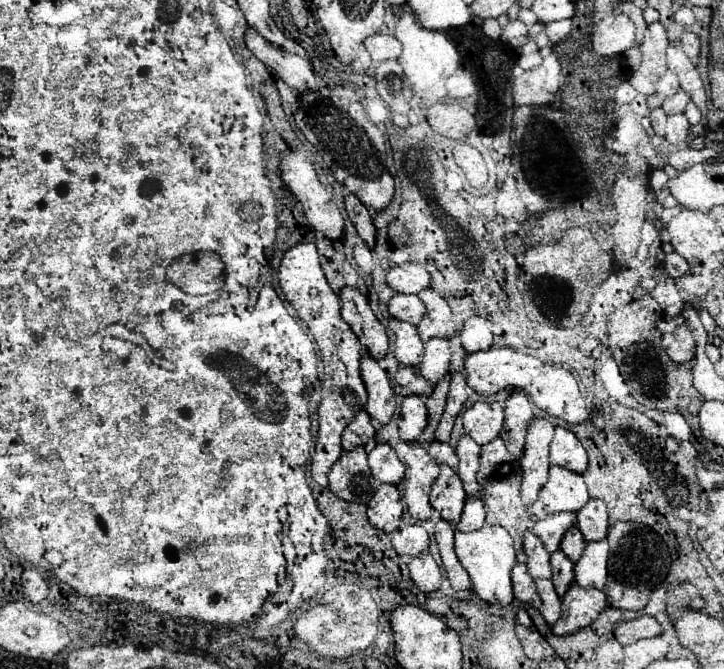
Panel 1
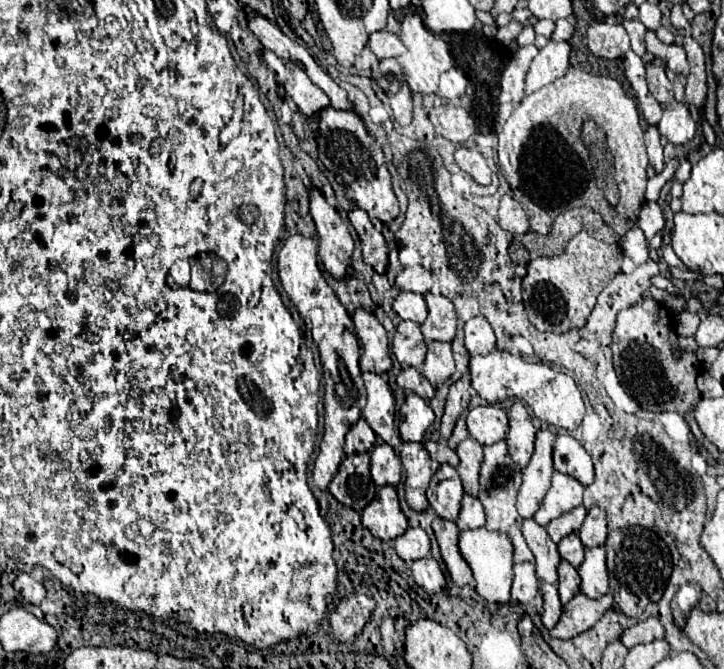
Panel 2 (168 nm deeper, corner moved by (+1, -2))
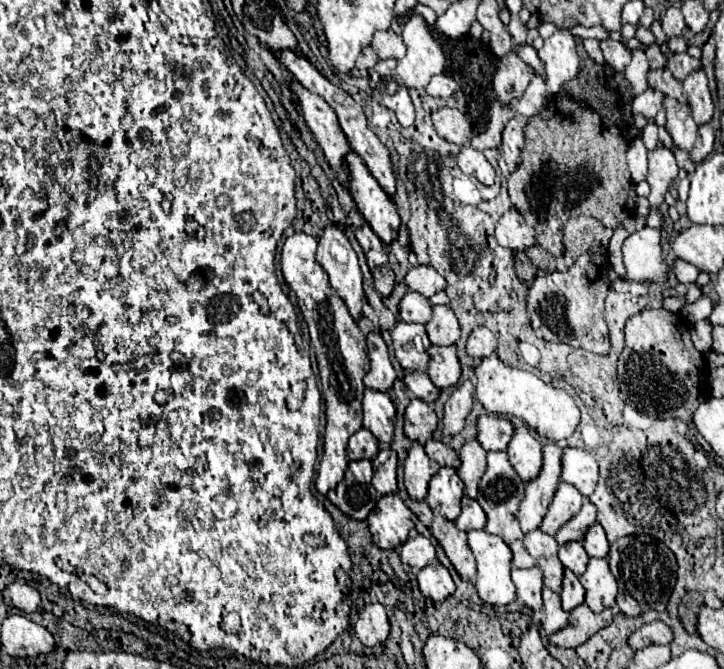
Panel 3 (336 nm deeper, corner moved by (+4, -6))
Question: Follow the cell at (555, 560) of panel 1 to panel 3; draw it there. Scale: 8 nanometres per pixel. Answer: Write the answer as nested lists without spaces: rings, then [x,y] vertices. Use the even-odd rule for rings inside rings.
[[[568,568],[564,570],[564,582],[562,582],[560,598],[562,598],[562,608],[566,612],[570,612],[572,608],[576,608],[584,602],[584,588],[582,588],[578,576]]]

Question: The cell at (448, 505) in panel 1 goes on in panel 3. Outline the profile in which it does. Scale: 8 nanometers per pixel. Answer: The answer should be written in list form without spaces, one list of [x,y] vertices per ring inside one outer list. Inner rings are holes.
[[[440,468],[438,474],[430,480],[428,488],[428,506],[434,514],[456,520],[460,514],[460,500],[464,496],[464,484],[454,468]]]

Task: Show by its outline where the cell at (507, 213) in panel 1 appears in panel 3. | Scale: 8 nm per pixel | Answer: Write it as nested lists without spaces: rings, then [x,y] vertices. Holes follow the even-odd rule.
[[[508,210],[504,212],[504,216],[500,218],[500,222],[496,224],[496,232],[494,232],[496,240],[500,246],[510,248],[510,250],[526,250],[530,246],[536,244],[534,238],[534,230],[524,222],[524,218],[518,214],[518,210]]]

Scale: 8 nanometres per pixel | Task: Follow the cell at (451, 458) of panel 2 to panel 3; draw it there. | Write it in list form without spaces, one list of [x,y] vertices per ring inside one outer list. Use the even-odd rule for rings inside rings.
[[[428,440],[424,448],[426,448],[426,454],[428,454],[432,460],[436,460],[440,466],[452,466],[452,468],[458,468],[458,466],[460,466],[458,454],[456,454],[450,446],[446,446],[444,442]]]

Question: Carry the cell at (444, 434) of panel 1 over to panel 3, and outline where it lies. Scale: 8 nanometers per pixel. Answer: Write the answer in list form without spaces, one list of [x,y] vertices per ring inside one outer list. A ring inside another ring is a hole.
[[[466,380],[462,386],[454,390],[454,394],[448,398],[444,406],[444,434],[458,434],[464,428],[464,420],[468,412],[472,410],[474,402],[474,386],[470,380]]]

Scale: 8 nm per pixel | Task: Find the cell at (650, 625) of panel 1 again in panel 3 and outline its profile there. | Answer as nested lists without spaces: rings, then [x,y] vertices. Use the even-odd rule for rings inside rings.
[[[660,620],[644,624],[628,638],[628,646],[632,650],[640,650],[650,644],[670,644],[670,642],[672,642],[672,630],[670,630],[670,626],[666,626]]]

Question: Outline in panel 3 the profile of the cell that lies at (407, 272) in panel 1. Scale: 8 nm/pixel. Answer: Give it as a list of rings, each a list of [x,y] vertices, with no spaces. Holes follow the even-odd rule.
[[[416,266],[410,268],[404,278],[408,290],[420,292],[424,298],[430,298],[432,294],[444,290],[446,282],[440,282],[440,274],[432,266]]]

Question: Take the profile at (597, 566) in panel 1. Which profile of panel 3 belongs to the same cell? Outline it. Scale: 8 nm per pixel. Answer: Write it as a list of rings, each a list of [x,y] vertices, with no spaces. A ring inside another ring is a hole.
[[[590,558],[586,572],[580,576],[580,582],[586,590],[586,604],[592,612],[600,612],[606,606],[616,604],[618,584],[610,574],[606,558]]]

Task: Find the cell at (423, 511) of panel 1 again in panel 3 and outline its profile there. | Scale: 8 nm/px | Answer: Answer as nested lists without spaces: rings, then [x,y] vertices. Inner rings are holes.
[[[412,444],[408,456],[404,460],[404,484],[414,500],[424,500],[428,494],[430,478],[440,470],[440,466],[430,460],[420,444]]]

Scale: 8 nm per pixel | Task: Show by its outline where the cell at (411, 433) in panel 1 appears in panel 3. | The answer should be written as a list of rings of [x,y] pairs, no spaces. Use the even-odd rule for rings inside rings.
[[[414,398],[404,414],[404,436],[412,442],[418,442],[424,446],[424,442],[432,436],[432,432],[436,430],[438,418],[436,412],[424,402]]]

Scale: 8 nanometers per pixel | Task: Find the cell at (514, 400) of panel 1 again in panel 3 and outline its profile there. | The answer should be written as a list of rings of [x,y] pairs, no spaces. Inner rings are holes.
[[[528,426],[514,428],[514,436],[508,442],[508,456],[512,468],[518,472],[518,476],[528,482],[532,480],[542,466],[542,444],[532,438]]]

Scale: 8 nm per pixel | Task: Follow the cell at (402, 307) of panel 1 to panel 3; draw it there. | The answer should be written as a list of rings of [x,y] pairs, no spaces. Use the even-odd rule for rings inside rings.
[[[406,292],[406,296],[400,300],[398,312],[400,312],[400,320],[416,322],[416,324],[426,324],[432,316],[428,300],[418,292]]]

